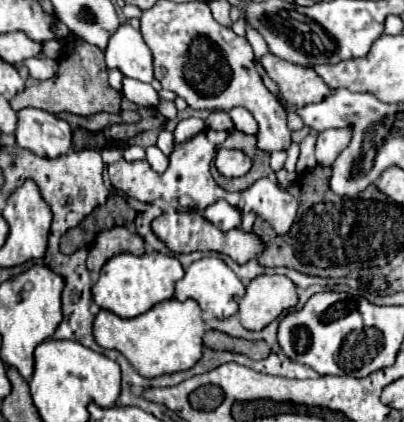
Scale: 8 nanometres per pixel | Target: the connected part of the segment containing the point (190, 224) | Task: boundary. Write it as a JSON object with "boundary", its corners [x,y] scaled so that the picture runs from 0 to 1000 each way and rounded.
{"boundary":[[[483,495],[458,502],[408,502],[394,517],[384,517],[374,526],[374,545],[379,555],[413,578],[413,588],[428,602],[453,602],[453,597],[483,597],[483,592],[527,592],[542,602],[562,602],[572,607],[587,626],[606,626],[616,611],[636,607],[651,592],[651,573],[631,559],[631,555],[611,555],[592,540],[577,540],[567,550],[552,550],[542,540],[532,540],[522,526],[512,526],[493,502]]]}

